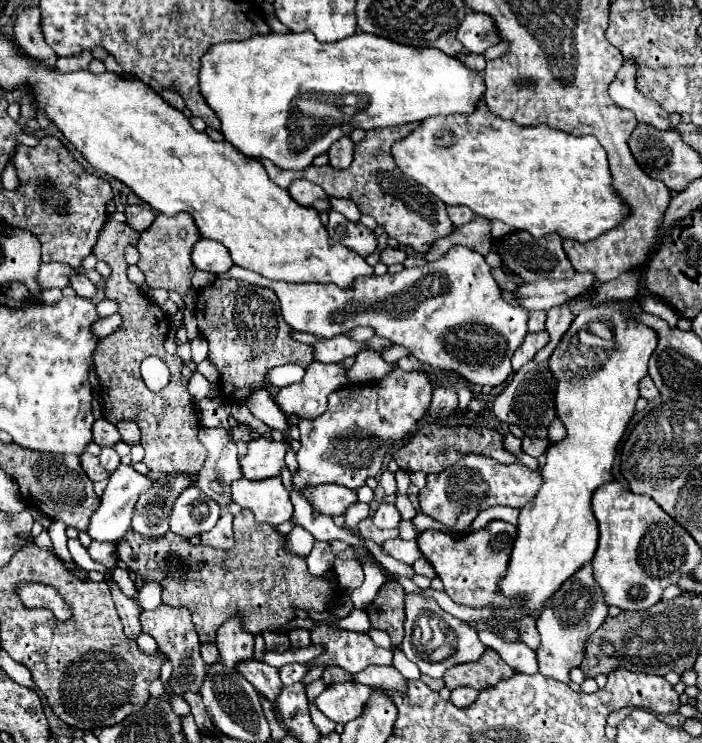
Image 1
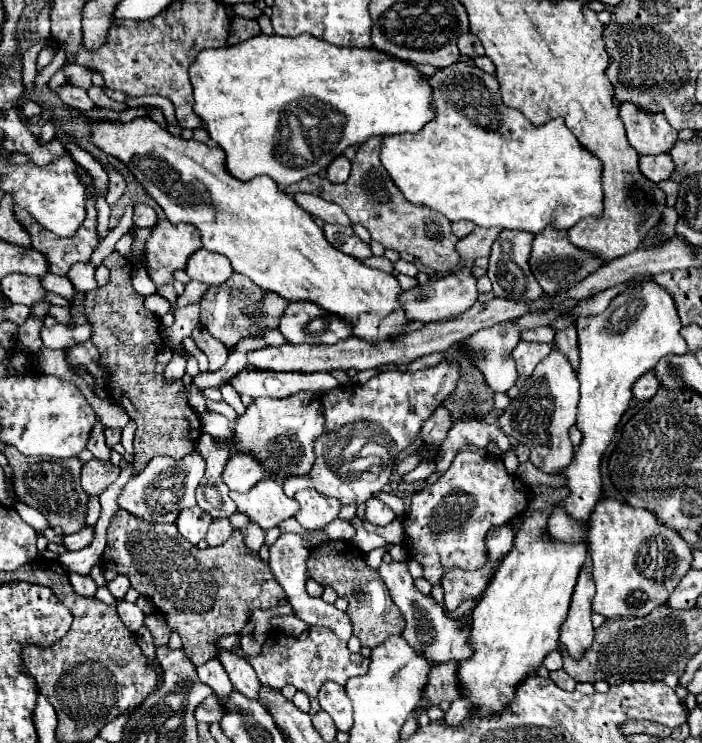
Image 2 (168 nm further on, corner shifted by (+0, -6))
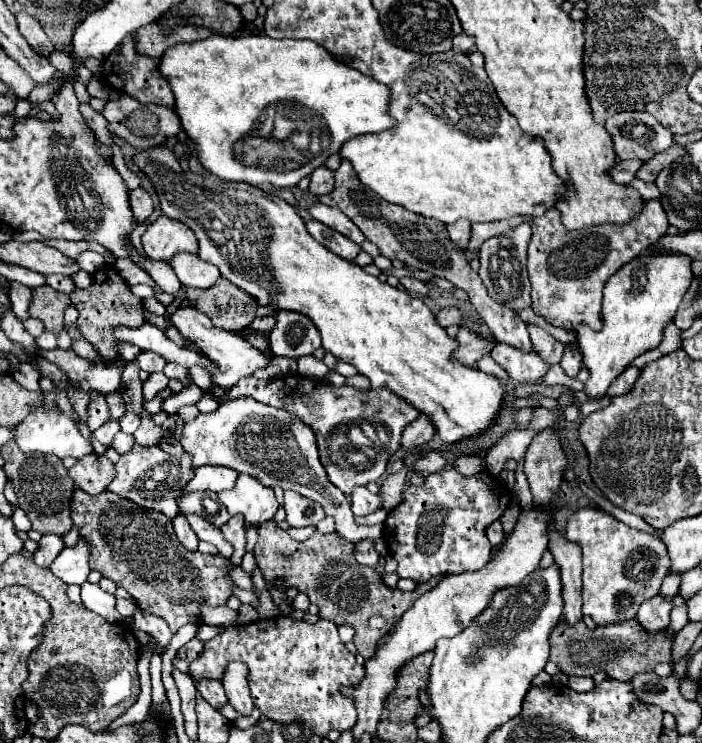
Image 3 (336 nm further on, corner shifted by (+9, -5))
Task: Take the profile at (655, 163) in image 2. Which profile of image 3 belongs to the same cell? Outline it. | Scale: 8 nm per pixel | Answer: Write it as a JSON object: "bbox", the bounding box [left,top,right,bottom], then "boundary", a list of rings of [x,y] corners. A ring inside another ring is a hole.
{"bbox":[609,160,641,184],"boundary":[[[619,160],[611,170],[609,170],[609,174],[611,174],[611,178],[613,178],[613,182],[617,182],[617,184],[627,184],[627,182],[631,182],[633,178],[635,178],[635,172],[641,168],[641,160]]]}

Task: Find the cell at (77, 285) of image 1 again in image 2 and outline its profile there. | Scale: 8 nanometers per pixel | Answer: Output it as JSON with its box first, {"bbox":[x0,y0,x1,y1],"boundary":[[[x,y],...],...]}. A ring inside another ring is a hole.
{"bbox":[42,273,78,301],"boundary":[[[46,273],[46,275],[42,277],[42,287],[44,287],[46,291],[50,291],[50,293],[62,295],[62,297],[64,297],[64,299],[68,299],[68,301],[76,299],[76,295],[78,295],[76,287],[70,283],[70,279],[68,279],[68,277],[52,275],[52,273]]]}

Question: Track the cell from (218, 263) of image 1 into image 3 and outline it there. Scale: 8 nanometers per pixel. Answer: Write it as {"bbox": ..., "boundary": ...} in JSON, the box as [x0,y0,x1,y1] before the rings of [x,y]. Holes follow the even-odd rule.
{"bbox":[171,252,221,290],"boundary":[[[187,252],[175,254],[171,258],[171,266],[173,266],[177,278],[181,280],[181,284],[183,286],[191,286],[191,288],[207,290],[221,276],[217,266],[203,262],[197,254],[187,254]]]}

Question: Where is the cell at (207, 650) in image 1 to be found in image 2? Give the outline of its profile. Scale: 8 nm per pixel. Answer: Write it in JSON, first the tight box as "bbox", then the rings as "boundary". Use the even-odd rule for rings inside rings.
{"bbox":[196,659,232,697],"boundary":[[[210,659],[208,663],[200,665],[196,671],[198,671],[200,681],[206,683],[206,685],[210,685],[216,695],[226,697],[232,691],[232,683],[228,679],[228,673],[224,671],[224,667],[220,665],[218,659]]]}

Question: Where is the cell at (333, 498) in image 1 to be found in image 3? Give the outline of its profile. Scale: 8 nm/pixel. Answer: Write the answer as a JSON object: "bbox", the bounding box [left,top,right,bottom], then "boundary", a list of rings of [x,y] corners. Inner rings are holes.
{"bbox":[283,492,325,528],"boundary":[[[285,492],[285,502],[283,508],[287,512],[287,524],[295,528],[305,528],[305,526],[317,526],[319,520],[325,518],[323,508],[317,502],[311,502],[309,498],[297,494],[297,492]]]}

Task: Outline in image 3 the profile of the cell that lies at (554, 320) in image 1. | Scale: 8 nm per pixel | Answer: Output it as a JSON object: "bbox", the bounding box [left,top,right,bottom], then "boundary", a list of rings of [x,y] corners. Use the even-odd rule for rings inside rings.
{"bbox":[561,348,583,378],"boundary":[[[565,348],[565,354],[563,354],[563,360],[561,360],[561,366],[565,368],[567,376],[573,376],[577,378],[581,366],[583,366],[583,356],[577,352],[577,350],[571,350],[571,348]]]}

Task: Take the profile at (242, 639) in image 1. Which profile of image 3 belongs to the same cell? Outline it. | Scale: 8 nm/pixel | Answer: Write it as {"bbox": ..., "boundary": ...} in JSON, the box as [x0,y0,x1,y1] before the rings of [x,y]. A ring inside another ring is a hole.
{"bbox":[223,662,253,716],"boundary":[[[231,662],[223,676],[223,686],[229,698],[229,704],[239,714],[245,714],[245,716],[249,716],[253,710],[253,700],[247,686],[247,672],[249,672],[247,666],[243,666],[241,662]]]}

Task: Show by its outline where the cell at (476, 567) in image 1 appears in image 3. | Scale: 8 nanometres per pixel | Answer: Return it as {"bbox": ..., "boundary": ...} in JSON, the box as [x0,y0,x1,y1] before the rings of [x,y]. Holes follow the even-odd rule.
{"bbox":[487,520,505,546],"boundary":[[[495,520],[491,526],[487,526],[487,538],[493,546],[499,546],[499,542],[503,542],[505,532],[503,532],[503,526],[499,520]]]}

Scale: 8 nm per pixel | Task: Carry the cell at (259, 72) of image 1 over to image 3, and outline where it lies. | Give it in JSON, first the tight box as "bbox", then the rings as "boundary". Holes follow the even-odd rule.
{"bbox":[159,36,395,188],"boundary":[[[211,36],[195,44],[167,48],[159,72],[169,80],[181,128],[197,148],[203,168],[227,182],[285,188],[325,164],[343,142],[395,126],[387,114],[389,90],[377,80],[351,70],[311,40],[275,40],[271,36]]]}

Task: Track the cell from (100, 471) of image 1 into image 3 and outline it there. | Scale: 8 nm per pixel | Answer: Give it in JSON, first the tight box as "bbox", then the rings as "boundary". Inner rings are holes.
{"bbox":[69,454,115,496],"boundary":[[[91,454],[77,460],[75,466],[69,468],[69,476],[73,478],[77,488],[95,496],[99,492],[105,492],[105,488],[111,484],[111,478],[115,476],[115,466],[107,456]]]}

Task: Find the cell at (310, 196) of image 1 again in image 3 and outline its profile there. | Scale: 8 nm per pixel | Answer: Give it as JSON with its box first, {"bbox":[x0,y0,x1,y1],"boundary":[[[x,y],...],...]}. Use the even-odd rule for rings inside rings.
{"bbox":[309,202,367,244],"boundary":[[[317,202],[315,206],[309,208],[309,214],[311,214],[315,220],[319,220],[319,222],[331,226],[333,230],[341,232],[343,236],[347,236],[347,238],[353,240],[355,244],[361,244],[361,242],[367,240],[367,238],[363,236],[363,232],[361,232],[341,210],[337,210],[337,208],[331,208],[331,206],[325,206],[325,204],[319,204],[319,202]]]}

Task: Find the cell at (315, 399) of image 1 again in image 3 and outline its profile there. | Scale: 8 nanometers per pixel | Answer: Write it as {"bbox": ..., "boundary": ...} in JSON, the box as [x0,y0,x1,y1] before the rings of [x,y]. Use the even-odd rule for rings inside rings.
{"bbox":[181,396,383,542],"boundary":[[[243,396],[237,400],[221,402],[211,414],[199,414],[193,422],[187,422],[181,440],[187,454],[193,458],[193,466],[225,466],[243,474],[257,478],[267,488],[293,490],[309,500],[323,506],[327,516],[333,516],[335,530],[349,542],[359,542],[365,538],[381,538],[383,525],[359,525],[353,520],[353,512],[345,494],[331,486],[327,472],[319,460],[317,440],[313,430],[301,420],[281,424],[281,410],[267,404],[255,402],[255,398]]]}

